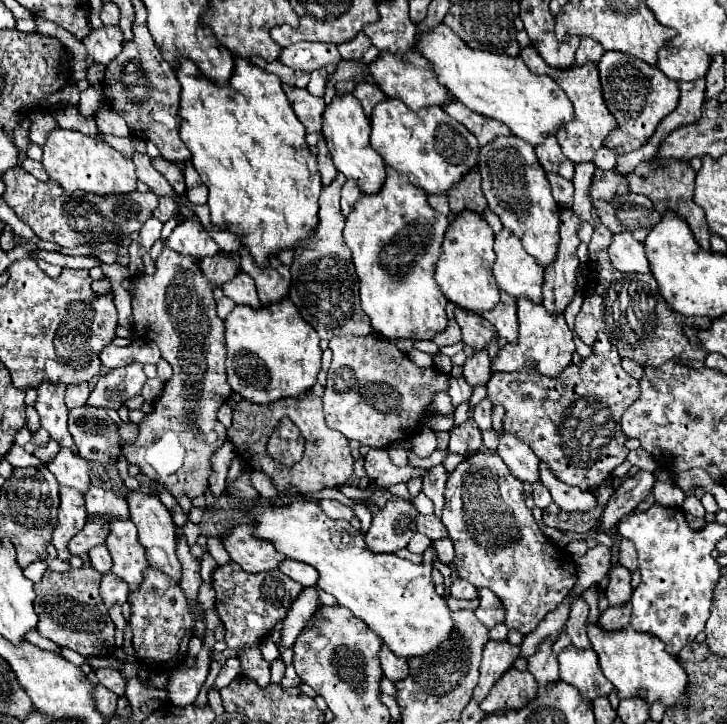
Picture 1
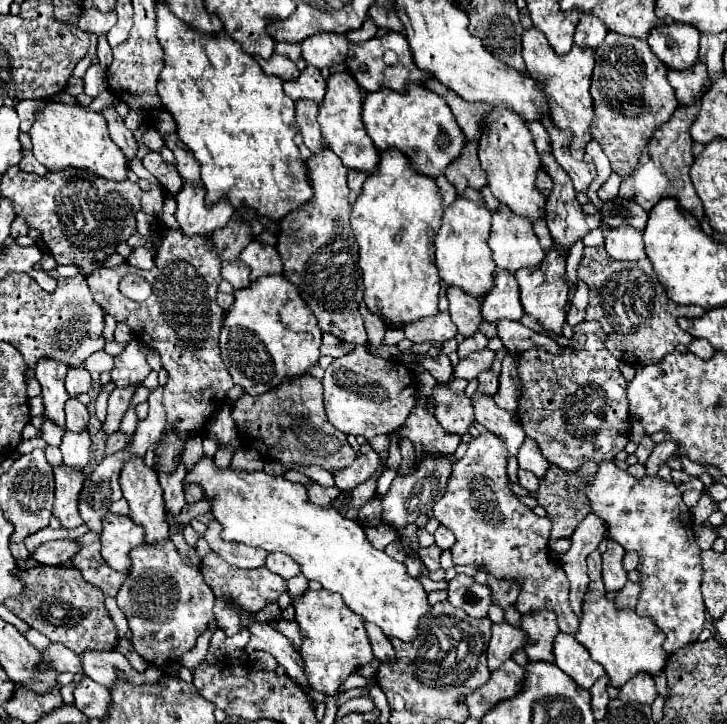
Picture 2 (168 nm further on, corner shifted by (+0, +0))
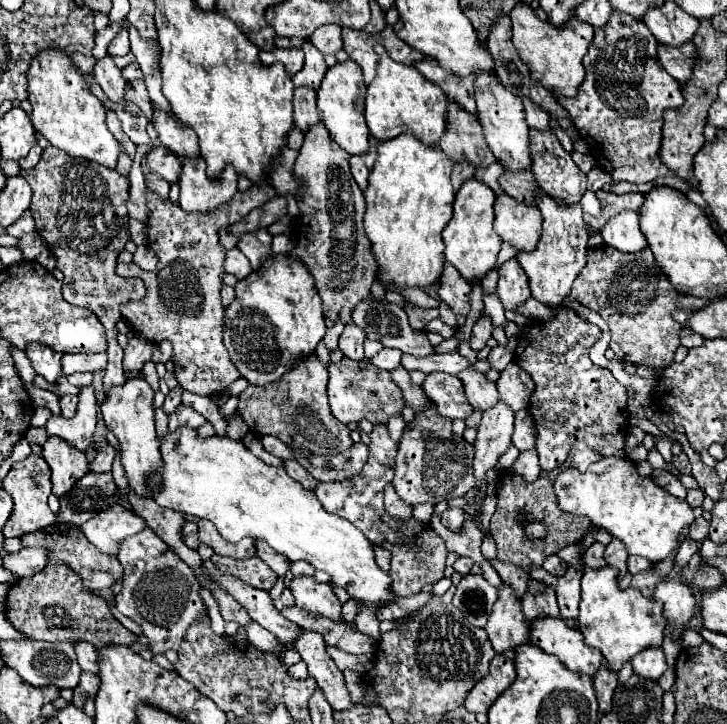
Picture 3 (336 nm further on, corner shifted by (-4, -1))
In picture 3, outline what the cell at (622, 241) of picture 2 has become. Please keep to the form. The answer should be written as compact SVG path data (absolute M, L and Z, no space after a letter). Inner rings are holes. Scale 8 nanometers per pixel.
M624 210L624 212L612 216L600 228L600 234L608 246L614 246L620 252L638 252L648 246L646 238L640 232L638 218L630 210Z

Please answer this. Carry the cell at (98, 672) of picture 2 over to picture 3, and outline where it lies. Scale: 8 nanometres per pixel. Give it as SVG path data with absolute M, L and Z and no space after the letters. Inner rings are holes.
M76 642L74 650L76 650L78 664L80 664L82 670L98 672L98 654L96 654L96 648L90 642Z

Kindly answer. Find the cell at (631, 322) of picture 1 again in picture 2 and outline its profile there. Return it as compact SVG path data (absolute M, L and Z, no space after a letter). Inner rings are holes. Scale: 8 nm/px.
M604 245L584 247L584 257L582 257L580 267L578 267L578 279L582 279L590 287L590 303L586 307L586 321L598 321L602 325L602 329L608 335L606 349L610 349L610 353L618 361L624 361L624 363L630 363L630 361L638 363L638 365L658 363L662 357L672 353L676 349L676 345L690 345L694 341L694 337L690 337L690 333L682 331L678 327L676 319L678 319L678 315L702 317L702 313L706 313L704 309L678 305L678 303L670 301L666 297L666 293L664 293L664 287L656 279L648 259L642 259L642 261L616 261L606 253Z

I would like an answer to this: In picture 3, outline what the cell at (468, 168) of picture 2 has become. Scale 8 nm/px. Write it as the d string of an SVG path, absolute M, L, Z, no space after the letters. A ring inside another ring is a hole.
M456 102L448 104L446 134L440 138L438 146L456 162L468 160L476 166L488 166L496 160L484 140L476 114L466 112Z

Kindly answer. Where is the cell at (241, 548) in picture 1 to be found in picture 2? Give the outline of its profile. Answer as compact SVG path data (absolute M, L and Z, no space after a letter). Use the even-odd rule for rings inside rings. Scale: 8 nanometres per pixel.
M210 521L204 539L208 541L210 549L214 553L218 553L230 565L236 565L240 569L258 569L258 567L262 567L266 563L268 553L264 549L246 547L242 543L228 543L228 541L224 541L220 537L220 533L222 533L222 525L218 521Z

